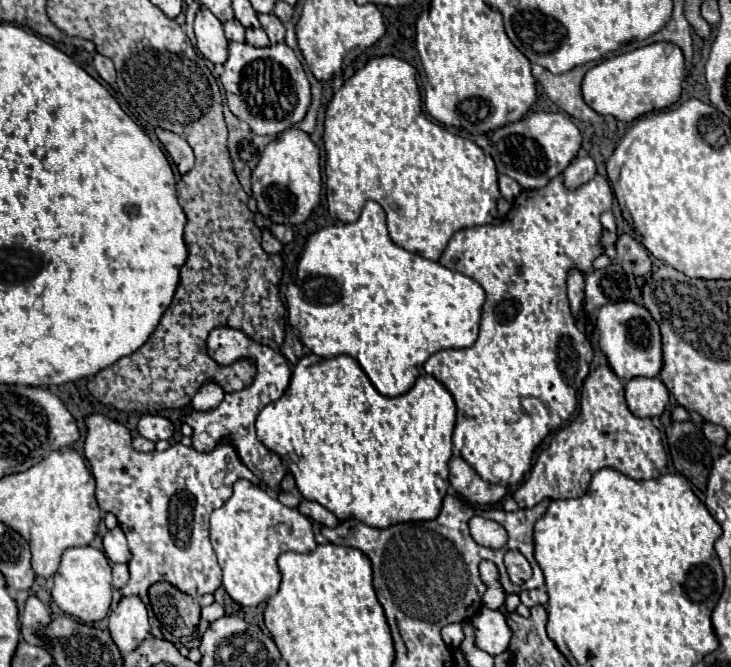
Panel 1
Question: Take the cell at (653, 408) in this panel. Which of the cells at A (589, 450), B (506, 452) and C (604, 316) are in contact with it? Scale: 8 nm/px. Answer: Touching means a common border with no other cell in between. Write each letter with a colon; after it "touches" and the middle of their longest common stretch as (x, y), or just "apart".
A: touches (629, 408)
B: apart
C: touches (641, 376)

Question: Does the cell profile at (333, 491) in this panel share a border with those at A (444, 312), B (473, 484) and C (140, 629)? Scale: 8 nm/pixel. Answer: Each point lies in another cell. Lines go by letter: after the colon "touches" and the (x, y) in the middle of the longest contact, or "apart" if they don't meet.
A: touches (366, 373)
B: touches (448, 470)
C: apart

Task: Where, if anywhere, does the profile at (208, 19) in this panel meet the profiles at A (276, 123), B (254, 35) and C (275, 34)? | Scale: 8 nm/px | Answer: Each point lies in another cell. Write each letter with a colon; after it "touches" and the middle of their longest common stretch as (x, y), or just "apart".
A: touches (228, 52)
B: apart
C: apart

